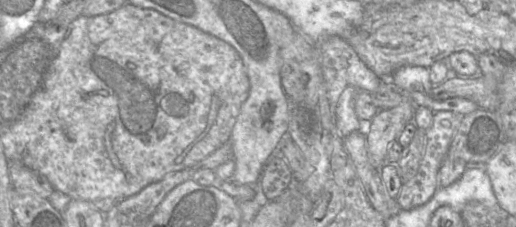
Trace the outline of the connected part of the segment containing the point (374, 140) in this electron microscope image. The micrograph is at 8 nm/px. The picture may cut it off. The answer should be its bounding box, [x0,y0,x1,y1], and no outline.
[366,93,415,170]

